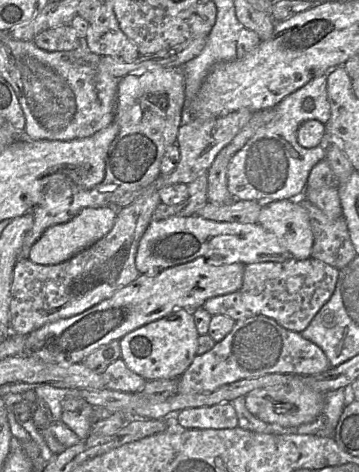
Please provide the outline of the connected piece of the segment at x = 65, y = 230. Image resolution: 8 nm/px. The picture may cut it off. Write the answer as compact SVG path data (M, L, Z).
M88 207L70 221L48 228L32 246L28 259L40 265L56 265L74 257L107 235L114 226L118 208Z

